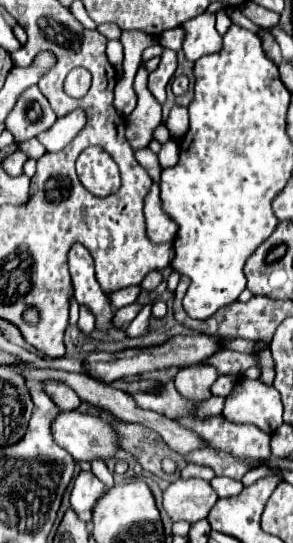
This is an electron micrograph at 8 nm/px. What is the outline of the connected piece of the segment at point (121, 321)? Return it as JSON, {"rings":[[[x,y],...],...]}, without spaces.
{"rings":[[[132,303],[119,309],[112,320],[113,327],[125,331],[141,309],[142,306],[139,303]]]}

